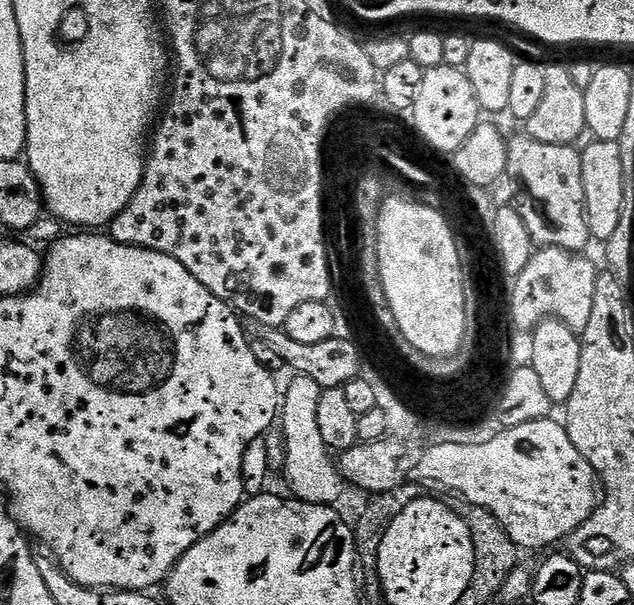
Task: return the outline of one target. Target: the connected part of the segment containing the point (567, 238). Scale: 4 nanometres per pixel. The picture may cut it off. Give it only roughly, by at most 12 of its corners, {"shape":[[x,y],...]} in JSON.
{"shape":[[508,140],[533,245],[590,244],[580,153]]}

